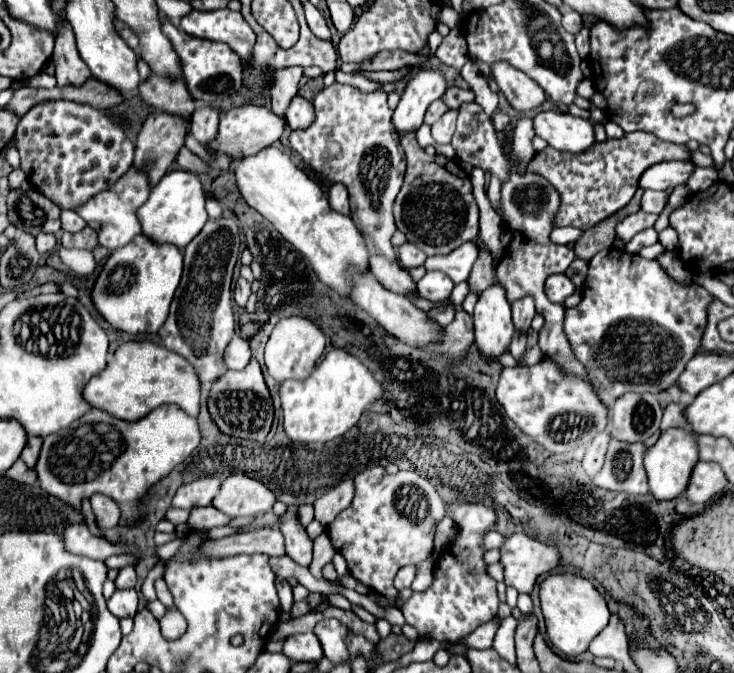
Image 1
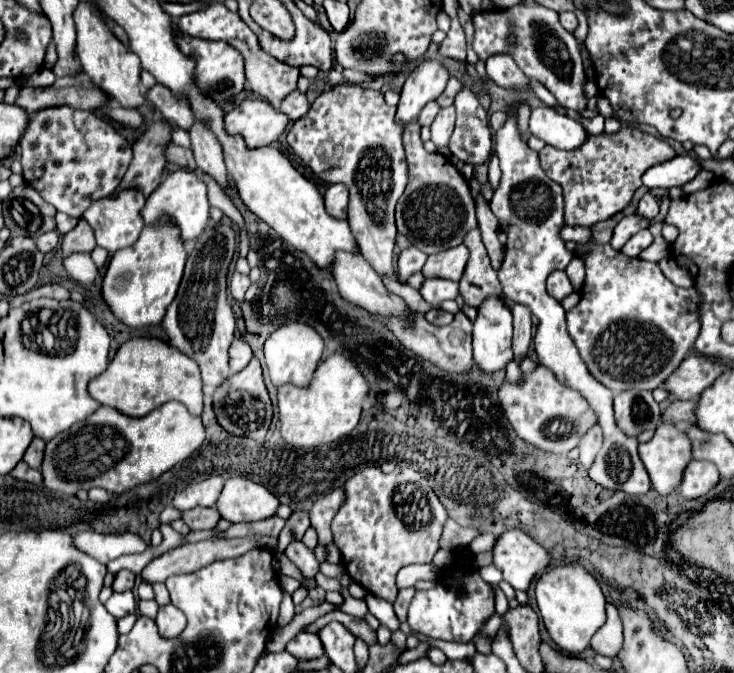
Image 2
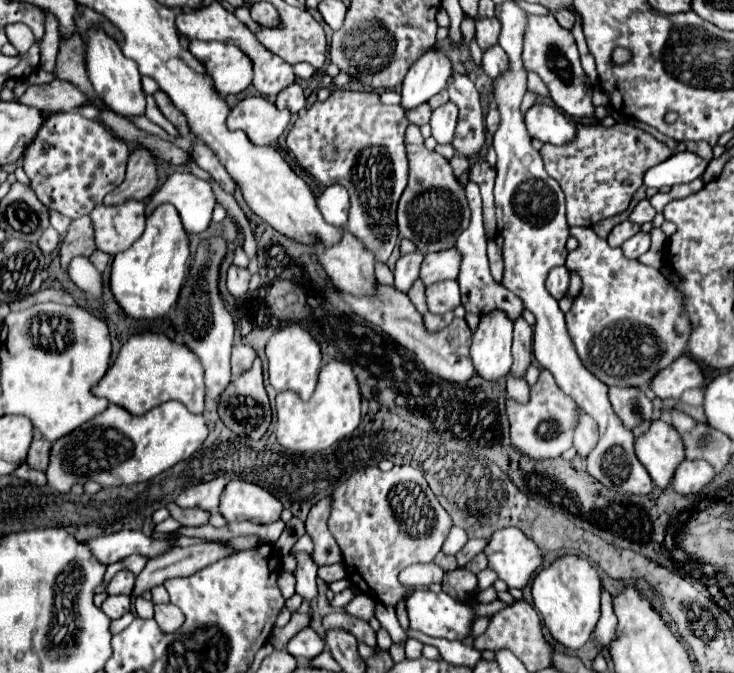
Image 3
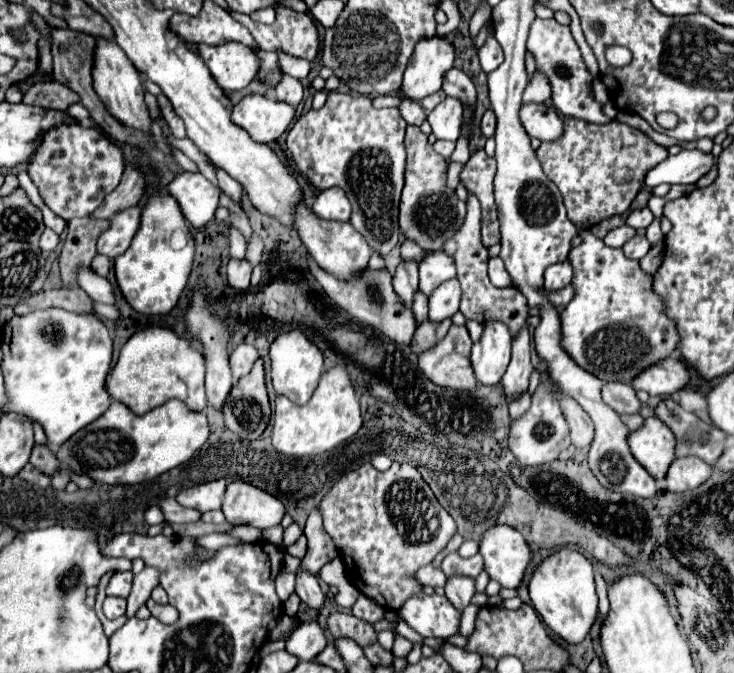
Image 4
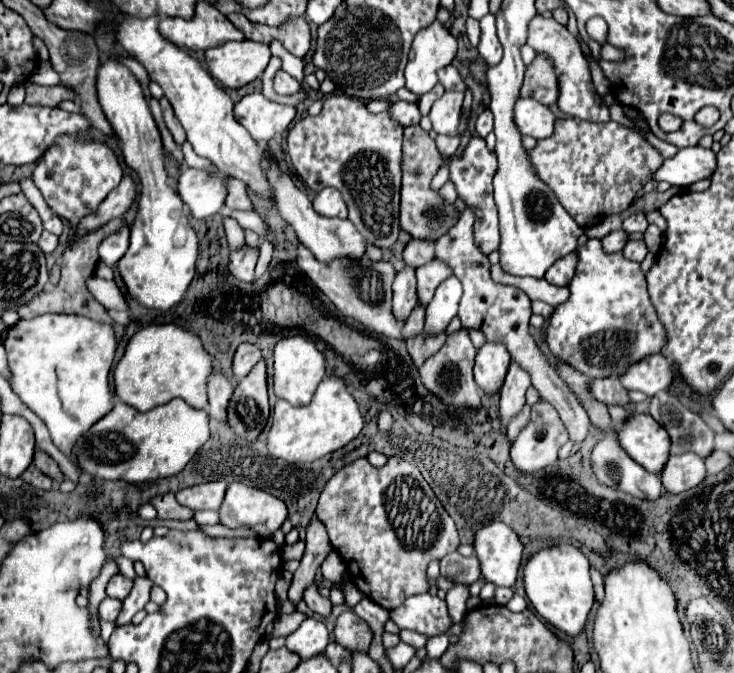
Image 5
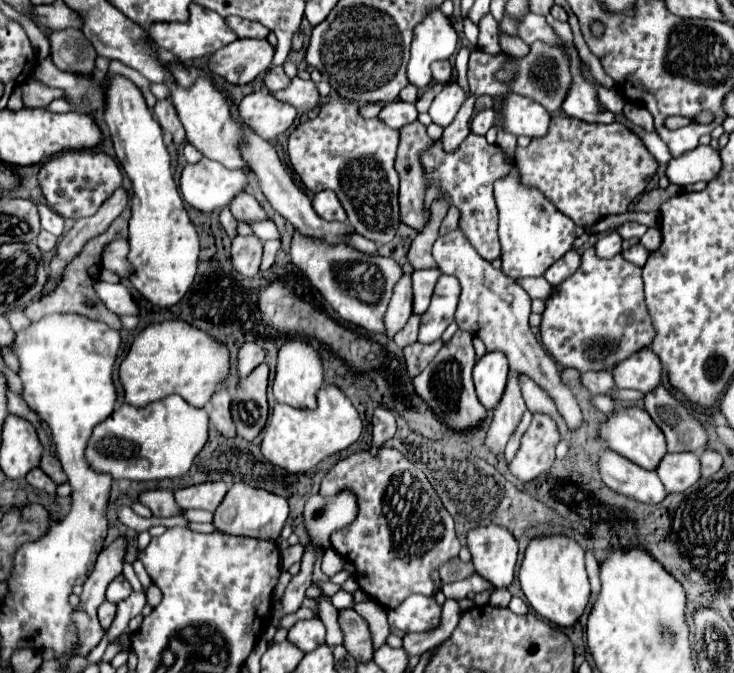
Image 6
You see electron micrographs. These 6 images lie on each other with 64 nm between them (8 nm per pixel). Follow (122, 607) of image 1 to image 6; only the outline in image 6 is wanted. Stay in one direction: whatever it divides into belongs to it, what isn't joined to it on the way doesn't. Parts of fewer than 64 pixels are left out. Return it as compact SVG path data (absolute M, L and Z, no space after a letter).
M106 600L104 604L100 604L100 608L98 608L98 618L100 618L102 628L108 628L108 626L112 624L114 616L116 616L116 604L112 604L112 602L108 602L108 600Z

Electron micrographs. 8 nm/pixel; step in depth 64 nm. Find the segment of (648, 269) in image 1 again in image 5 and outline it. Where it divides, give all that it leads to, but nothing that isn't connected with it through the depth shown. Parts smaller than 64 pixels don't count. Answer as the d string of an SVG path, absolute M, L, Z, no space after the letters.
M588 238L586 244L578 246L576 256L576 274L568 284L570 298L548 318L550 352L582 374L620 378L632 364L664 350L664 344L668 344L664 324L660 324L650 302L638 262L624 258L622 252L604 252L598 238Z

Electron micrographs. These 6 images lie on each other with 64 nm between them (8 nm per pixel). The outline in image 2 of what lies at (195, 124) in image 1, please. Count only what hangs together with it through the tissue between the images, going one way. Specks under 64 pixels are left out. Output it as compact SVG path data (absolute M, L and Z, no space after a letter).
M194 120L190 128L190 138L192 138L192 152L194 152L198 168L210 174L212 178L216 178L220 186L226 186L228 174L224 166L222 146L216 140L216 134L202 120Z

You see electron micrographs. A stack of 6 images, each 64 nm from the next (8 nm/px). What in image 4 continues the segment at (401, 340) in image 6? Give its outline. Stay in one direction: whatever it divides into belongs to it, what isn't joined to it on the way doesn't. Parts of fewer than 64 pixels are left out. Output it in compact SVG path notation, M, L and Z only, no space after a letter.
M418 290L416 296L414 296L414 302L412 302L412 310L416 314L416 320L418 324L424 322L428 318L428 296L422 296L422 292Z

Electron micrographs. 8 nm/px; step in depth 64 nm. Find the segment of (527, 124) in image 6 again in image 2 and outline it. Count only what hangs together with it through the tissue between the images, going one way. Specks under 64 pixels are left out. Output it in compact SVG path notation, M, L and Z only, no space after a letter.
M548 106L532 110L530 132L560 150L576 150L588 140L588 132L582 122L568 118L566 114L560 114Z

